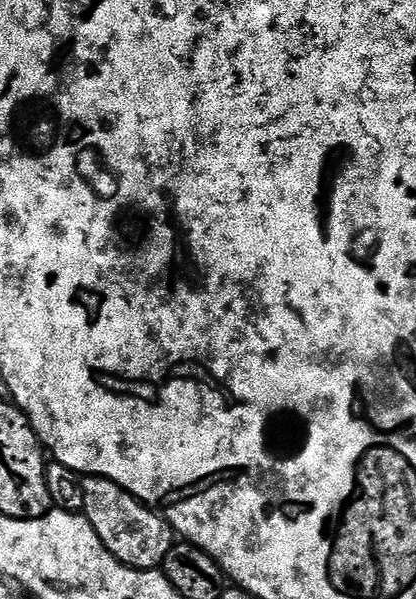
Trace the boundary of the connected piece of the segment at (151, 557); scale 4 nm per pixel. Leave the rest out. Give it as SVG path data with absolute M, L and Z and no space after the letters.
M83 478L85 504L83 517L93 524L93 532L101 536L101 544L121 564L132 566L135 570L160 569L169 556L169 548L175 545L177 535L158 510L139 502L128 490L123 490L108 478Z

